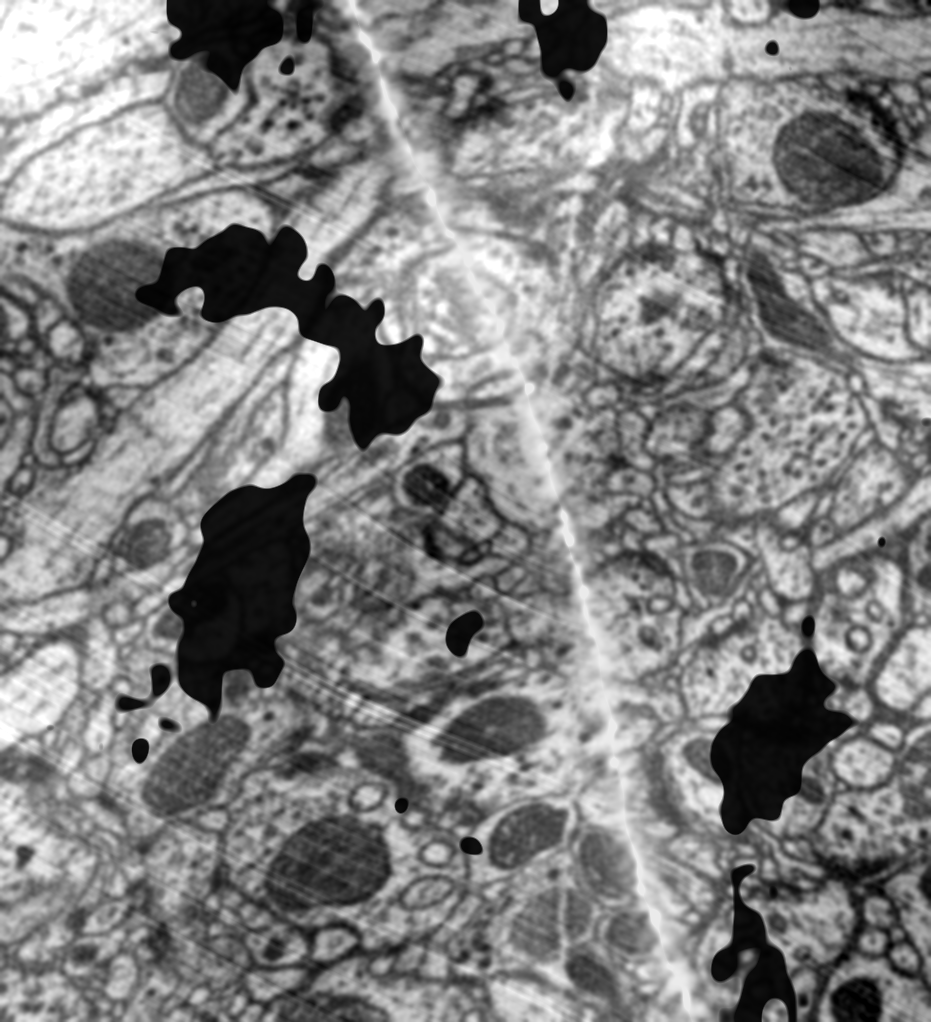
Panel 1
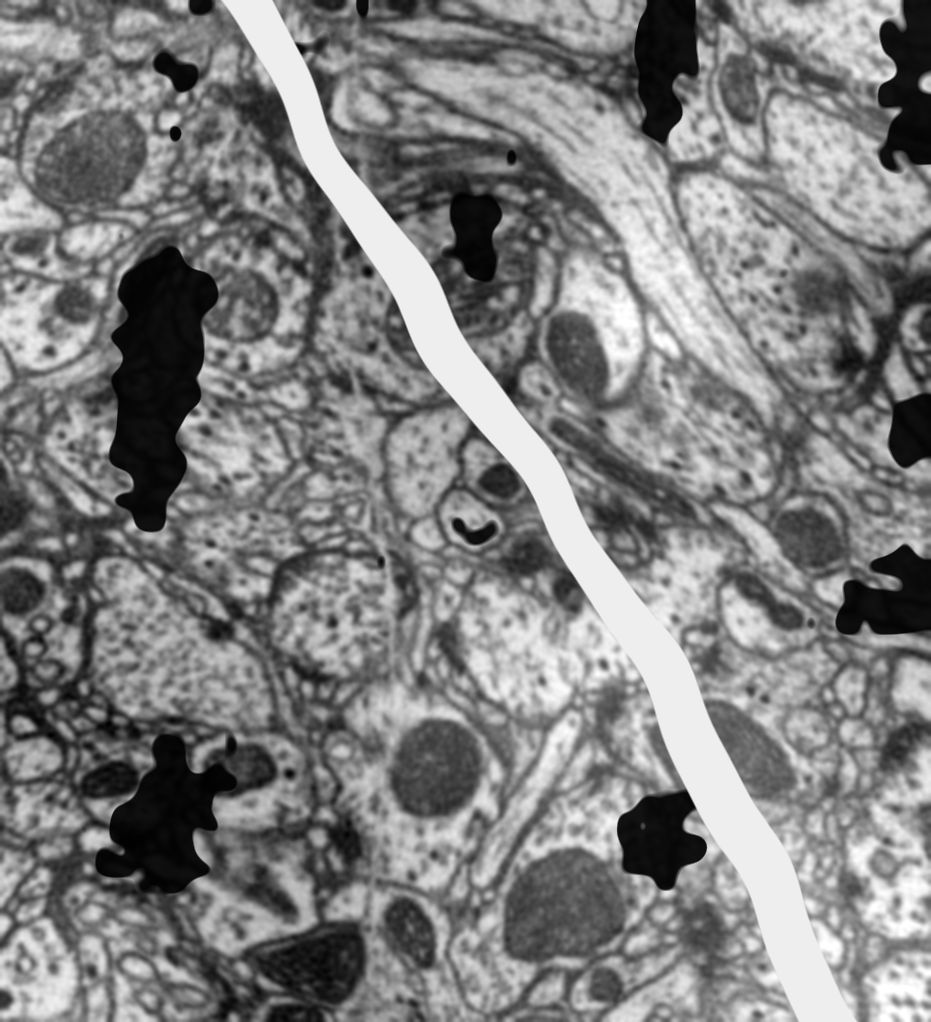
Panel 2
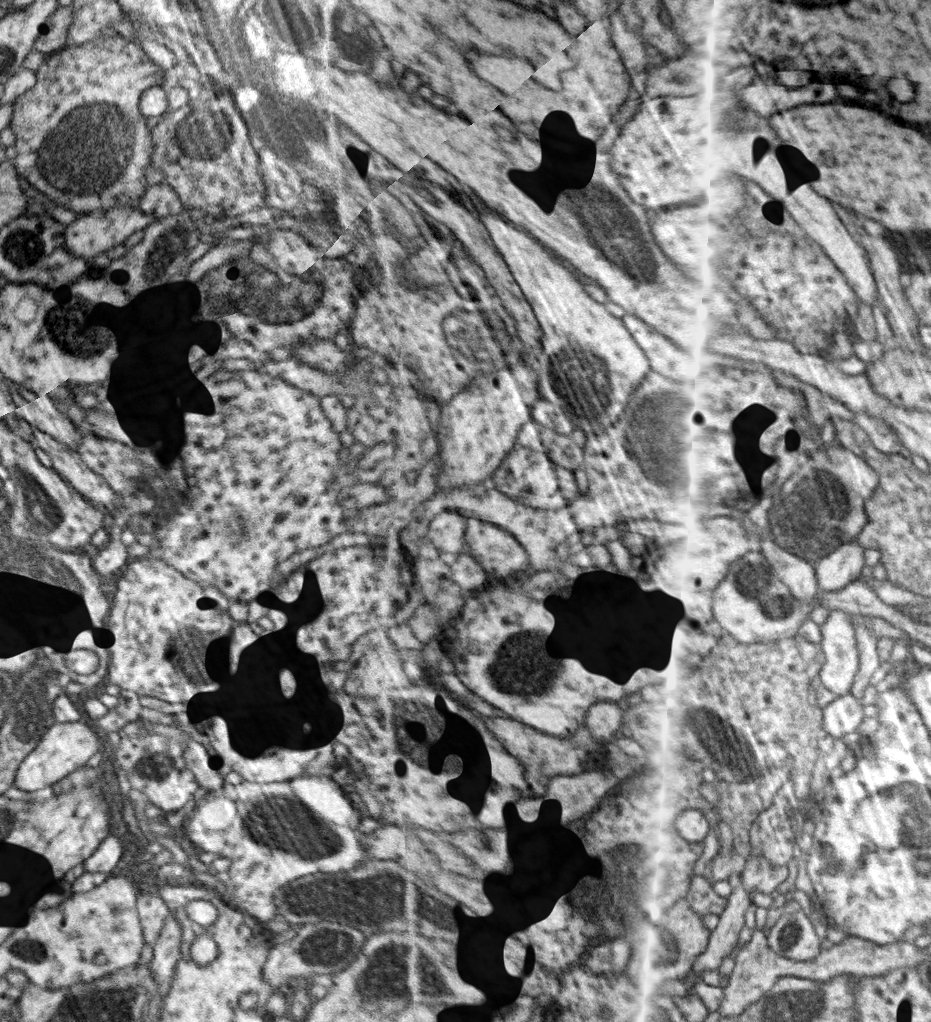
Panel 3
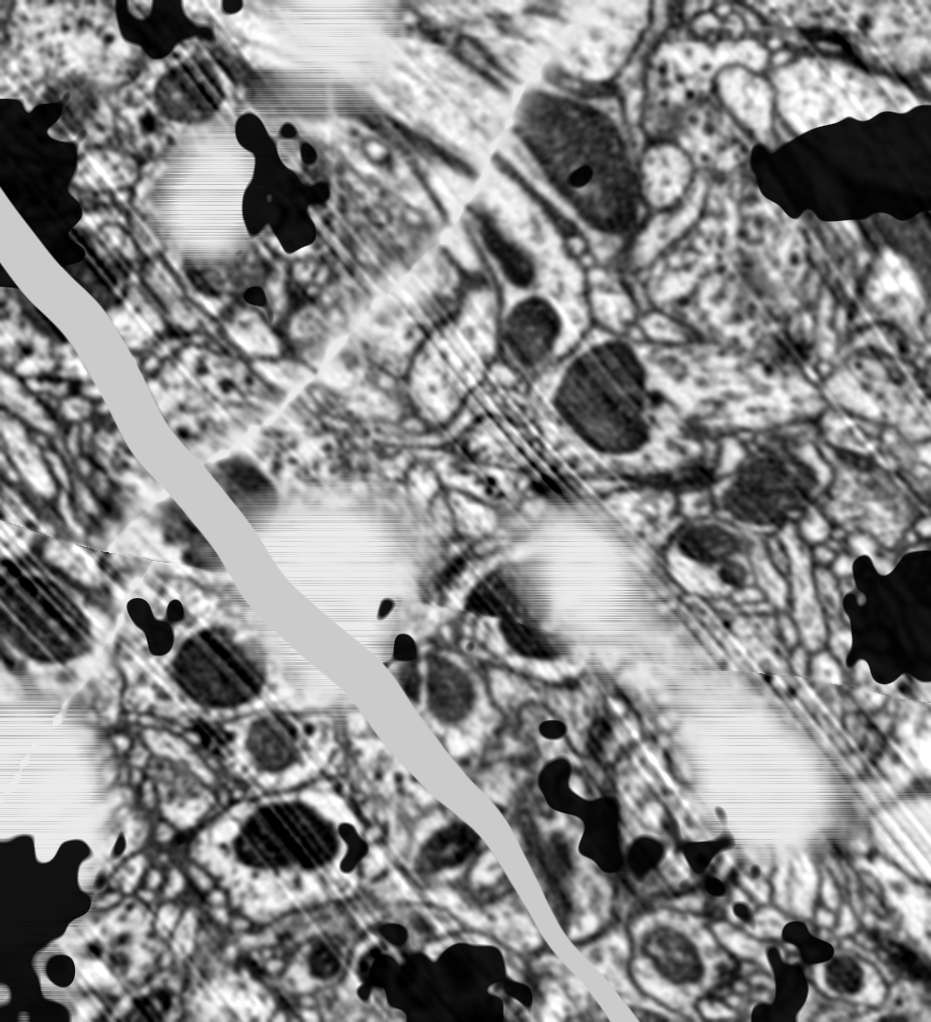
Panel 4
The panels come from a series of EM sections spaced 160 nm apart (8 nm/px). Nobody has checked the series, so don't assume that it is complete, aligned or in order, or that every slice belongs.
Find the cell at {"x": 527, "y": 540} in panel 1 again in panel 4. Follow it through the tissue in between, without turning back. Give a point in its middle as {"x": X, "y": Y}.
{"x": 423, "y": 482}

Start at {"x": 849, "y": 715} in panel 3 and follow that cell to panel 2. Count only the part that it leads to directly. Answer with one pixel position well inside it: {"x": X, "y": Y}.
{"x": 855, "y": 733}

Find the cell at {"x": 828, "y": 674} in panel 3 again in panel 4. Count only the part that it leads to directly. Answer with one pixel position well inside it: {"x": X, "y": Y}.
{"x": 808, "y": 612}

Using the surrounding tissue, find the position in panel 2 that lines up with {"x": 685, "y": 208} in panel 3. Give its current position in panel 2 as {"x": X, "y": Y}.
{"x": 696, "y": 162}

